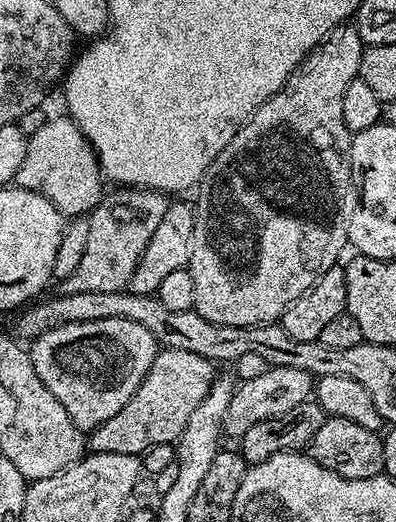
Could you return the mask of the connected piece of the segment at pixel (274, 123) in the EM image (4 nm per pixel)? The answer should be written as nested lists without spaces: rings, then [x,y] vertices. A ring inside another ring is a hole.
[[[342,24],[326,34],[325,38],[312,50],[306,58],[298,64],[293,70],[293,74],[285,82],[282,88],[275,96],[271,96],[265,103],[252,114],[249,121],[241,127],[240,132],[234,136],[219,152],[219,156],[207,168],[204,178],[201,179],[196,187],[194,230],[192,246],[190,248],[189,263],[187,269],[191,280],[195,280],[195,300],[193,309],[203,316],[203,320],[211,320],[211,324],[231,324],[232,326],[268,326],[276,323],[281,314],[327,268],[338,265],[340,256],[344,250],[347,250],[349,240],[349,216],[351,213],[351,201],[349,202],[349,189],[354,189],[355,174],[349,164],[349,144],[351,141],[351,132],[347,124],[343,124],[343,92],[347,92],[347,84],[355,80],[359,72],[359,60],[365,51],[365,43],[362,42],[356,25]]]

